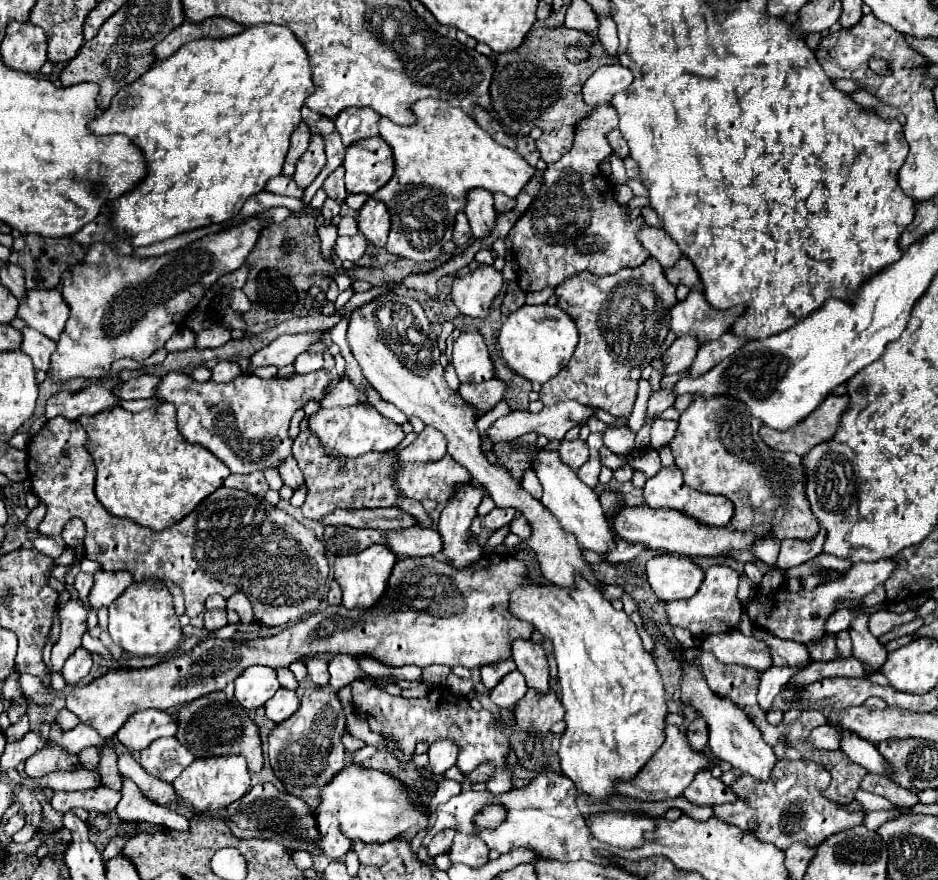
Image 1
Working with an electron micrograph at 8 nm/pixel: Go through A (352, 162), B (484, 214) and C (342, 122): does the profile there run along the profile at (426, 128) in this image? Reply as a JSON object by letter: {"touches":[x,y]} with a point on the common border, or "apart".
{"A":{"touches":[392,160]},"B":{"touches":[472,189]},"C":{"touches":[378,127]}}

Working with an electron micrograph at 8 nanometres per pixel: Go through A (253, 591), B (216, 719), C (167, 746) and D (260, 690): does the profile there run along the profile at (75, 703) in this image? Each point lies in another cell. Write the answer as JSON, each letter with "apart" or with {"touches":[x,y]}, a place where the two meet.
{"A":{"touches":[305,616]},"B":{"touches":[204,695]},"C":"apart","D":{"touches":[255,665]}}

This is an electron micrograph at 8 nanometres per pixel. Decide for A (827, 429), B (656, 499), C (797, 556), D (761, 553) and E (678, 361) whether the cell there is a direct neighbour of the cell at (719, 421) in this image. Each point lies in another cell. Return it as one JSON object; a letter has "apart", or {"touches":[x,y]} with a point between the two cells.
{"A":{"touches":[773,448]},"B":{"touches":[706,492]},"C":{"touches":[800,539]},"D":{"touches":[774,539]},"E":"apart"}

